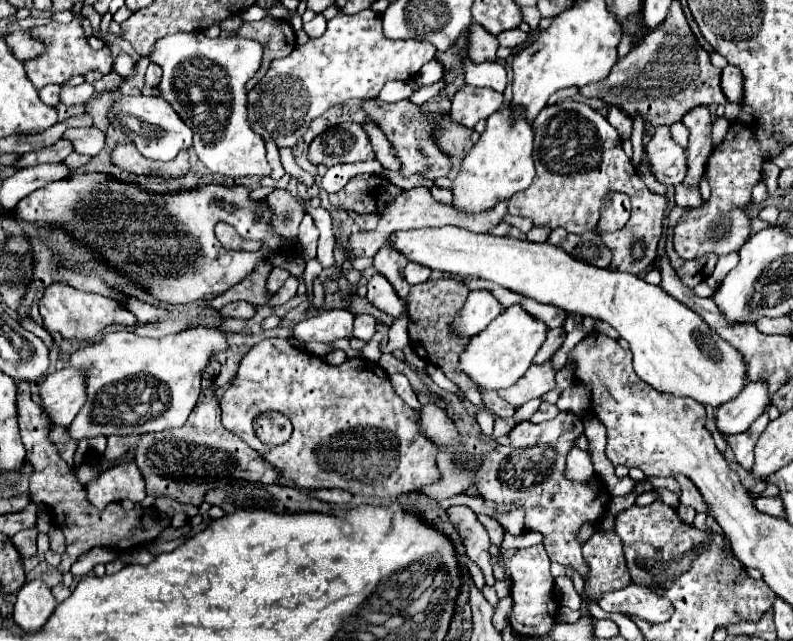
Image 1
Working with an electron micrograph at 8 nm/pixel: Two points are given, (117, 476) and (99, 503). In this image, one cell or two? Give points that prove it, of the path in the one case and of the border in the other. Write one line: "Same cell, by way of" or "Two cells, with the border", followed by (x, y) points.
Same cell, by way of (114, 492)

